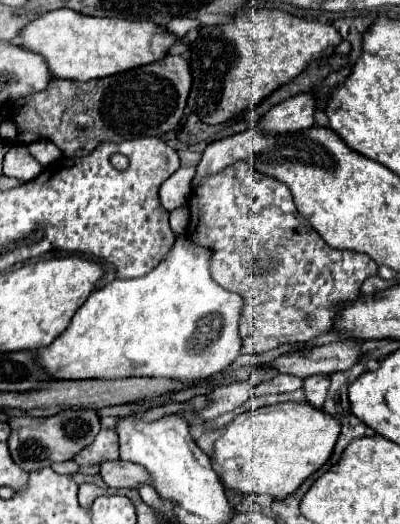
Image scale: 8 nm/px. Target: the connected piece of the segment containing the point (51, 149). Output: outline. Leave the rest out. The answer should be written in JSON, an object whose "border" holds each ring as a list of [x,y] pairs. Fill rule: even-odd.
{"border":[[[39,140],[29,144],[29,152],[41,166],[49,166],[57,158],[61,158],[61,150],[51,142],[51,140]]]}

